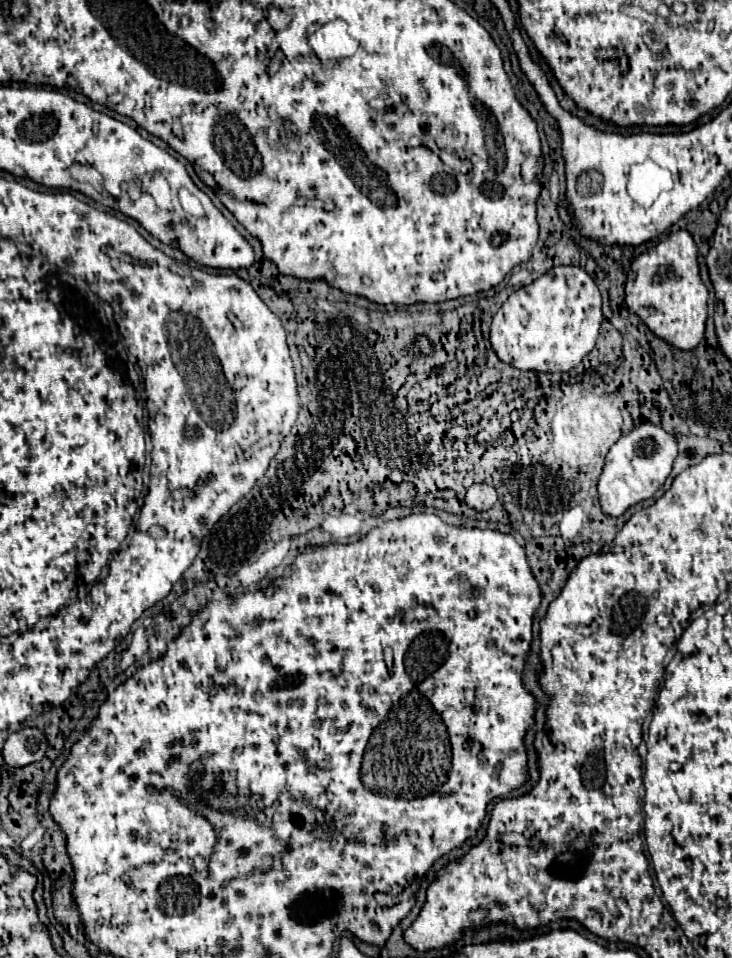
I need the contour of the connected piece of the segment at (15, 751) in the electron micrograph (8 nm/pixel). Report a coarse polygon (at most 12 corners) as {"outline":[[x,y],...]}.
{"outline":[[38,728],[8,736],[2,756],[18,768],[40,762],[48,740]]}

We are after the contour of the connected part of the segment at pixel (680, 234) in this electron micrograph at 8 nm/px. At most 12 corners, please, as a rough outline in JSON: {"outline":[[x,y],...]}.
{"outline":[[672,232],[632,262],[624,304],[664,342],[696,348],[708,290]]}

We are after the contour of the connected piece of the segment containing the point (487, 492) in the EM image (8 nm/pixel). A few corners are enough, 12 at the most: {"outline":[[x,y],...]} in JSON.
{"outline":[[488,484],[468,488],[464,502],[478,512],[492,508],[498,500]]}

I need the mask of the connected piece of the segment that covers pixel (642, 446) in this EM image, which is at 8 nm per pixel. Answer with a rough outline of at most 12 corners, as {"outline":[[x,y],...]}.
{"outline":[[650,422],[610,448],[602,512],[620,518],[664,486],[678,446]]}

